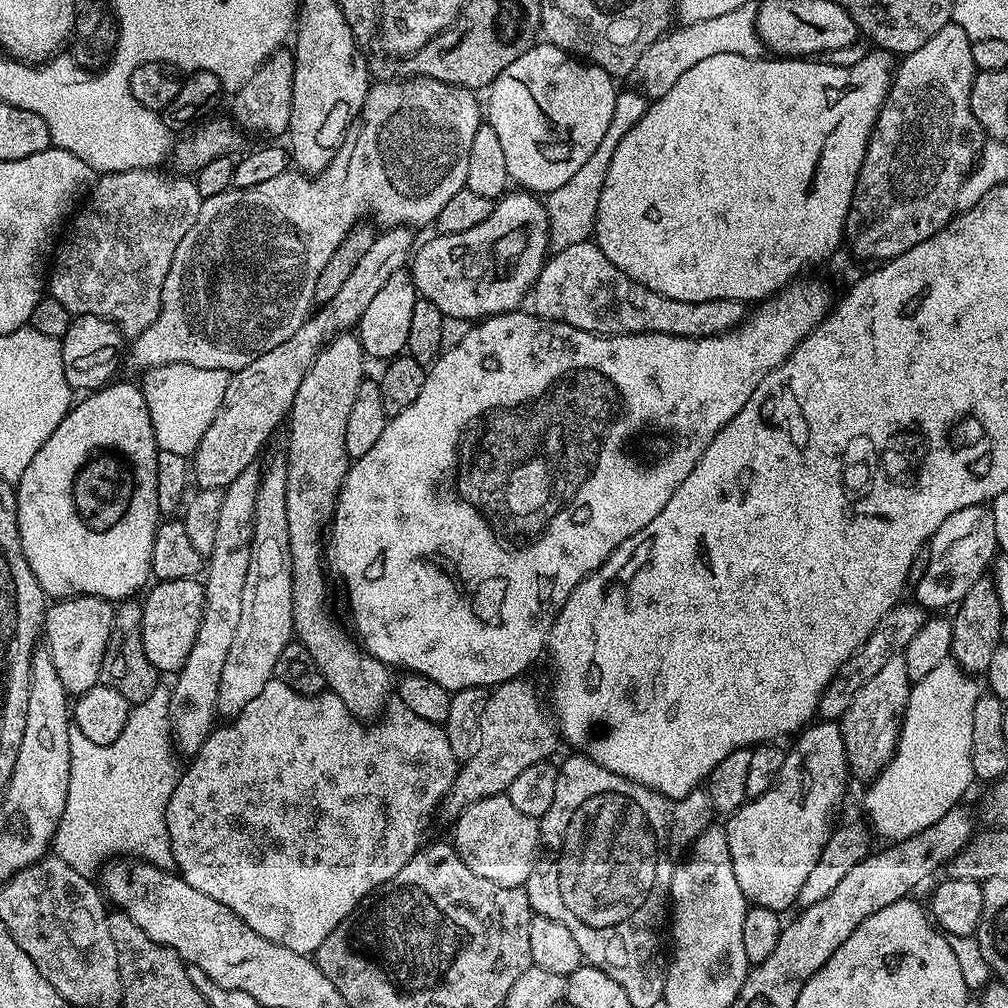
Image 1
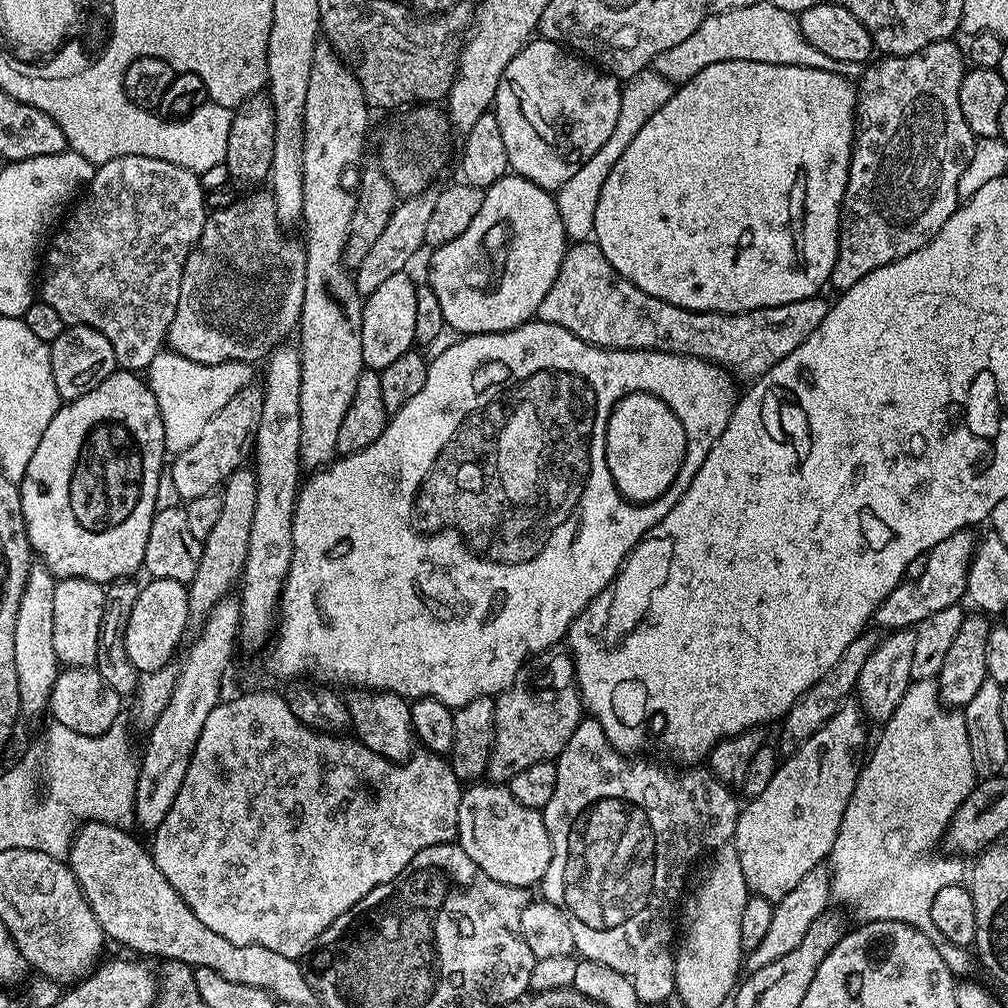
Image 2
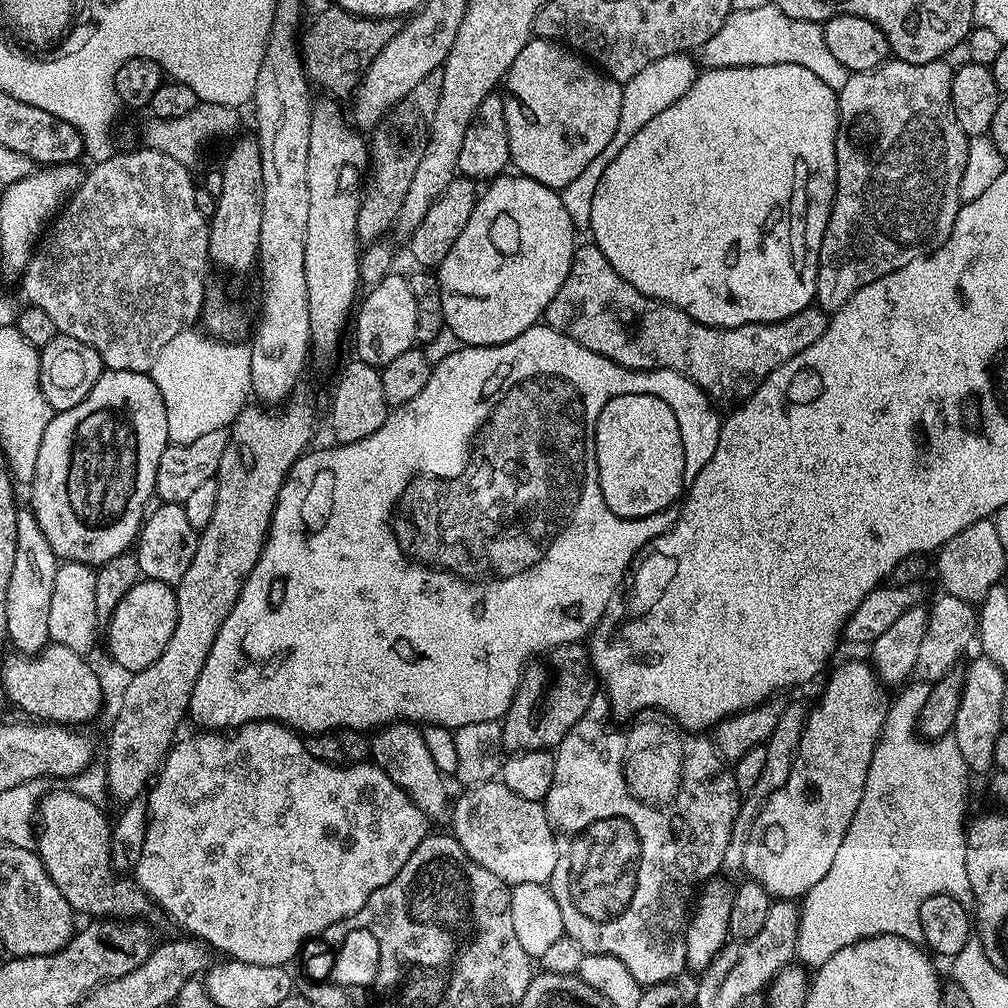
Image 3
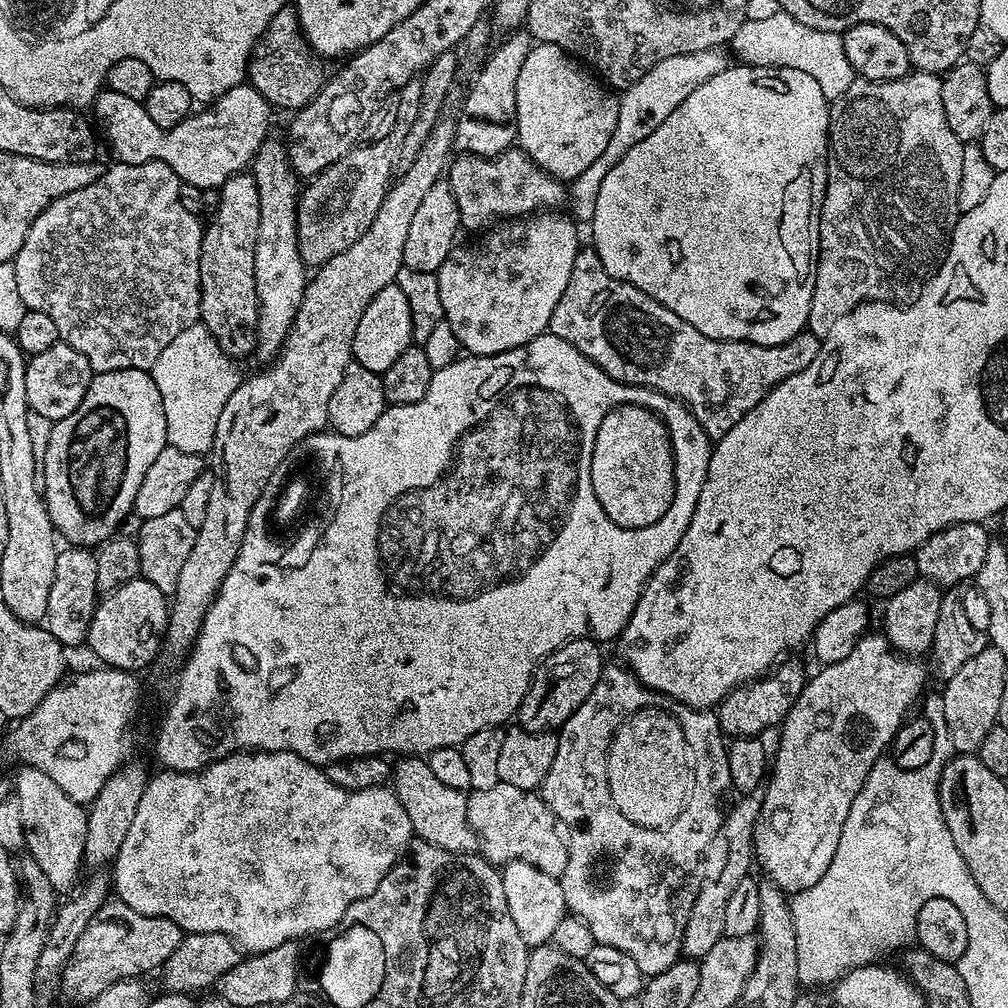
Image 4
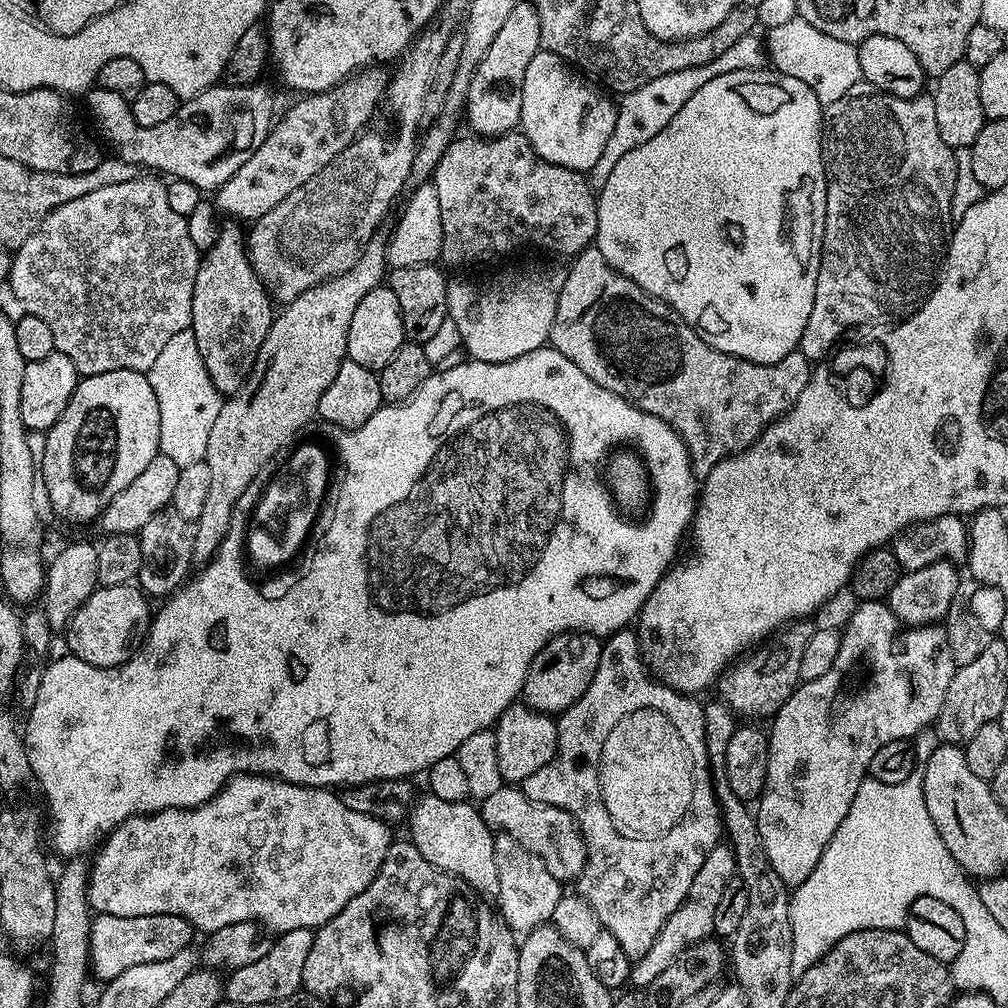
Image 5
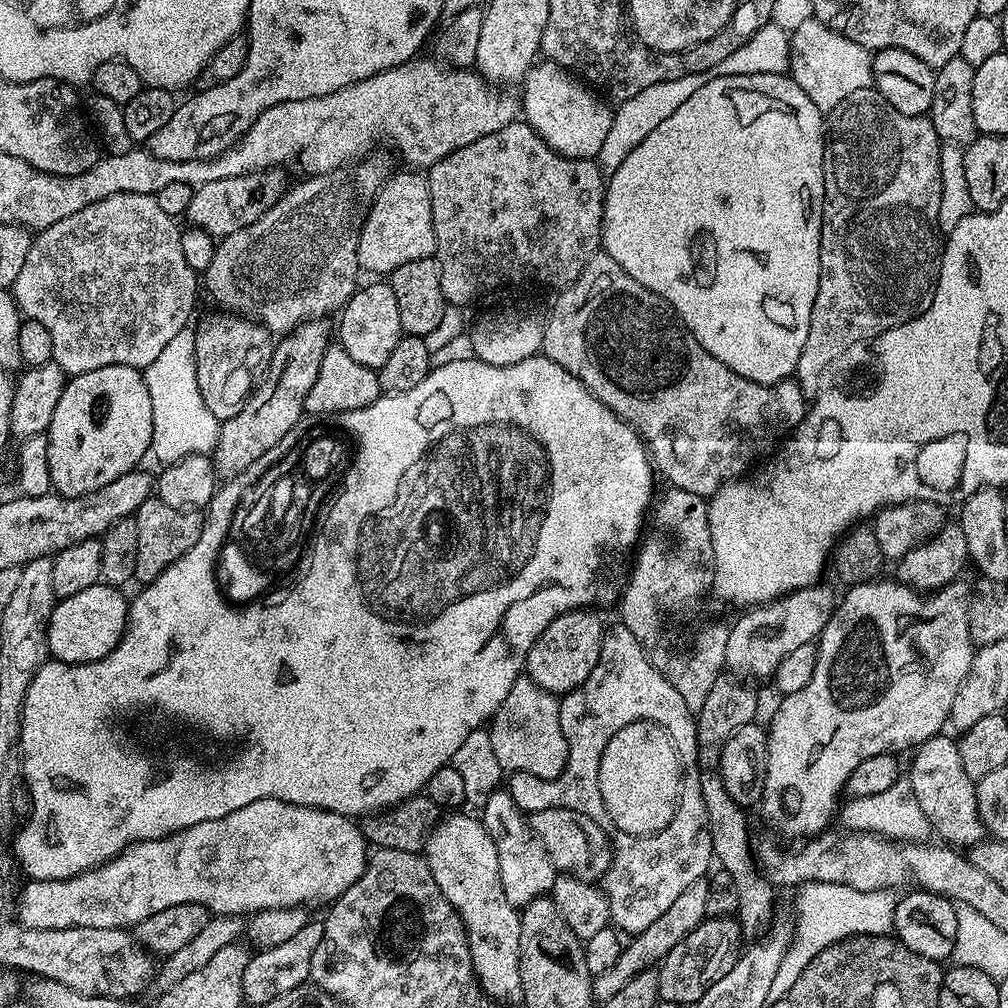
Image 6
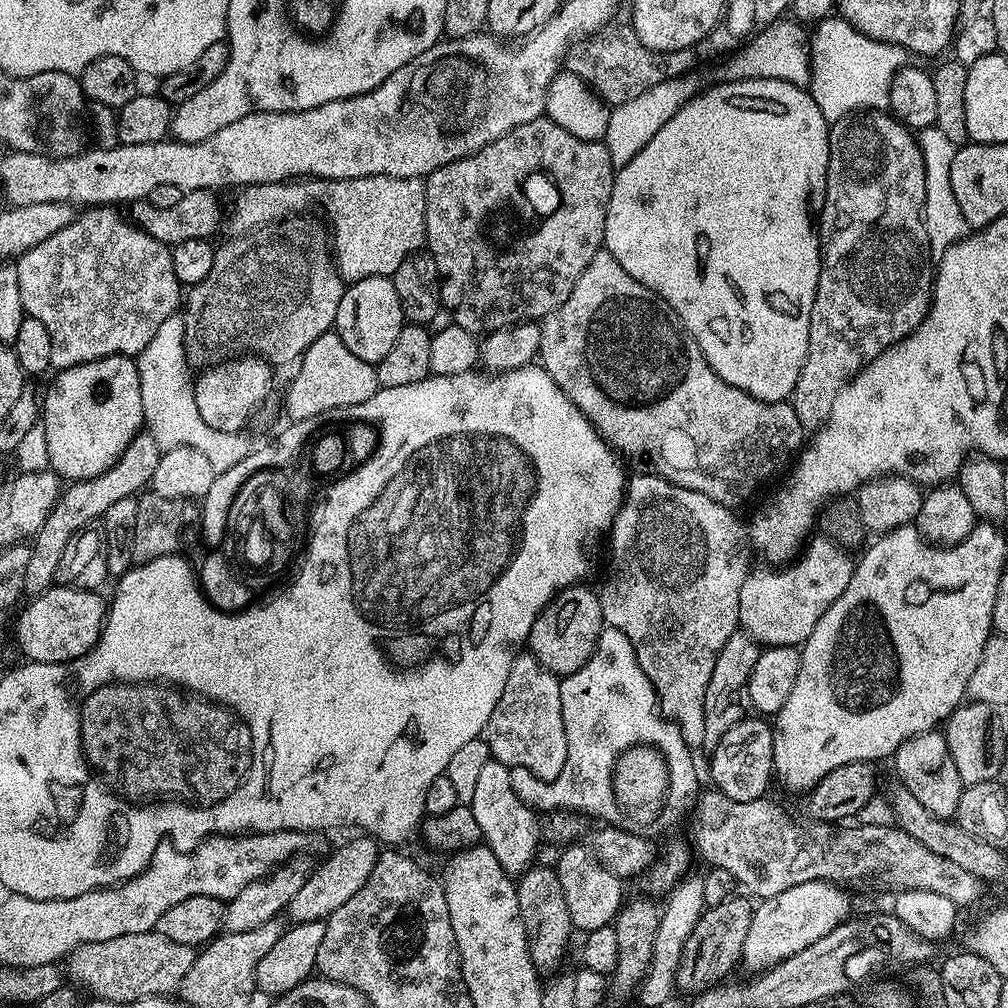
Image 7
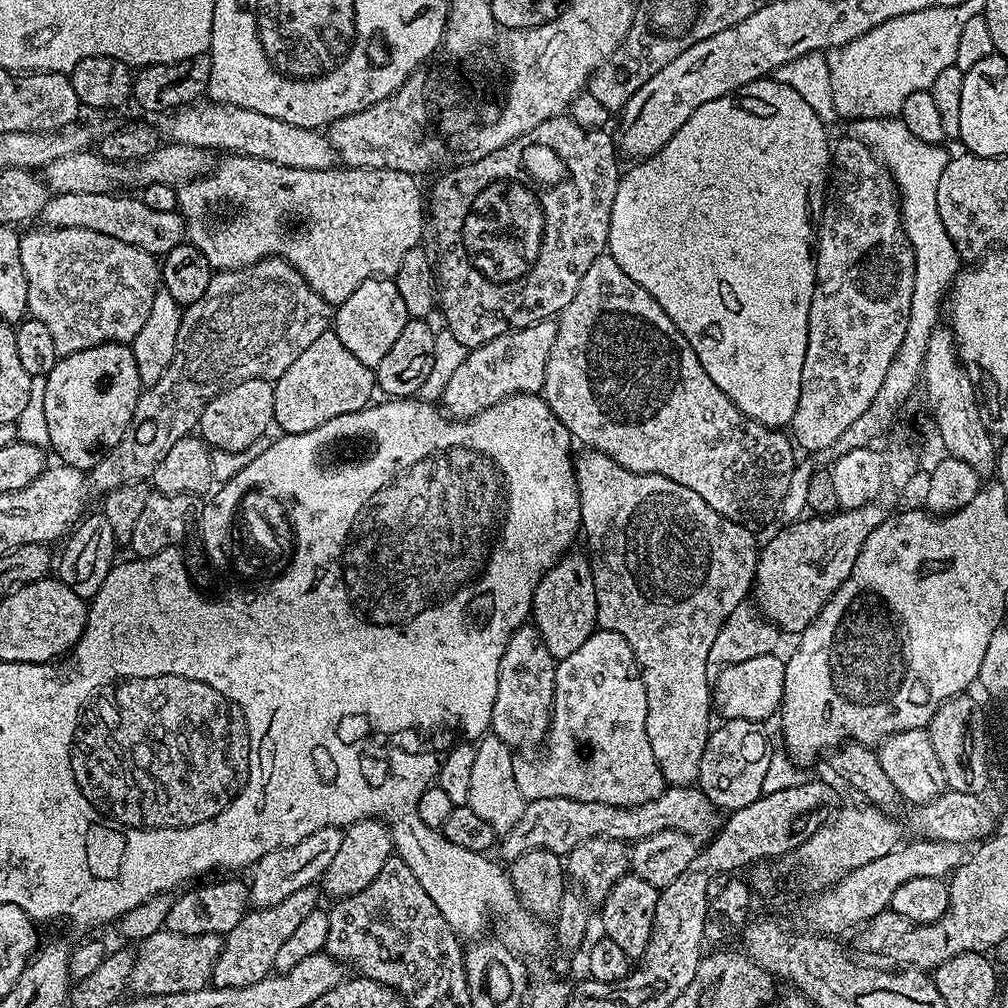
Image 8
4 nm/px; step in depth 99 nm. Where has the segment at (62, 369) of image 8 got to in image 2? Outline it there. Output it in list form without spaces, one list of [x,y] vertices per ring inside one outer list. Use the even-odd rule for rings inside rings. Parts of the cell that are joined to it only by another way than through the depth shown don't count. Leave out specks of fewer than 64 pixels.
[[[117,370],[98,382],[90,394],[61,403],[18,485],[28,544],[39,563],[57,578],[86,578],[101,586],[139,573],[146,538],[150,538],[150,522],[158,507],[156,495],[160,492],[160,471],[166,468],[164,456],[162,414],[147,379],[137,373]]]

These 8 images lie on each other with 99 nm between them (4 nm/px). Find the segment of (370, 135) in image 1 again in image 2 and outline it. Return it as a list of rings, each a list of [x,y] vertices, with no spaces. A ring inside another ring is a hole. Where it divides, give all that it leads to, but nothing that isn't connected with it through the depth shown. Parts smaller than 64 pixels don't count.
[[[424,102],[419,106],[409,107],[408,110],[405,116],[398,117],[385,130],[378,160],[379,167],[383,168],[394,190],[401,197],[417,196],[439,174],[440,167],[444,164],[444,155],[448,152],[448,128],[450,129],[450,121],[443,107]],[[256,190],[253,196],[248,196],[245,200],[229,202],[222,208],[209,211],[207,213],[204,229],[198,238],[198,242],[192,246],[186,262],[184,263],[184,273],[182,274],[182,286],[178,294],[178,310],[174,312],[174,322],[170,322],[170,330],[166,337],[166,344],[169,349],[194,362],[203,364],[217,364],[218,362],[230,362],[231,360],[243,360],[245,362],[263,361],[273,348],[285,343],[289,339],[288,335],[297,331],[302,314],[302,298],[306,294],[306,254],[304,245],[299,239],[287,240],[280,233],[281,217],[276,211],[274,198],[264,190]]]

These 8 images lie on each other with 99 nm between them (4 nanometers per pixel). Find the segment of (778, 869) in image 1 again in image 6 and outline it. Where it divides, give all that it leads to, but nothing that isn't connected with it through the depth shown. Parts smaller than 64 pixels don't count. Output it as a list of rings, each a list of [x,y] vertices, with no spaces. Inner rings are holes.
[[[877,578],[866,584],[858,584],[849,587],[839,597],[837,606],[832,612],[830,622],[821,630],[816,644],[816,665],[814,666],[814,676],[802,690],[794,694],[783,697],[776,708],[776,713],[772,716],[772,725],[767,725],[768,734],[768,765],[766,766],[766,786],[764,787],[764,799],[762,809],[764,816],[780,832],[785,832],[788,836],[800,836],[799,838],[811,838],[820,835],[829,827],[828,824],[837,815],[841,807],[840,792],[845,791],[848,779],[853,770],[866,758],[874,758],[878,754],[901,754],[909,748],[915,749],[924,744],[931,736],[941,735],[943,724],[949,723],[948,715],[950,706],[954,706],[954,694],[958,694],[958,686],[970,674],[970,662],[974,645],[970,638],[970,622],[968,621],[968,606],[970,595],[968,588],[961,582],[947,584],[944,588],[937,588],[927,594],[921,594],[913,590],[906,584],[900,583],[895,578]]]

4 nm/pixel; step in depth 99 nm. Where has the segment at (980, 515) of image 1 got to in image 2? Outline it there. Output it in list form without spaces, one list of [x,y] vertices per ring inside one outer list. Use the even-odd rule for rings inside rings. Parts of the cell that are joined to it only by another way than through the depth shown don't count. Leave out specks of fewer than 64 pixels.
[[[968,530],[955,532],[930,549],[927,569],[922,578],[905,579],[881,602],[874,617],[875,627],[880,630],[908,630],[920,624],[922,618],[930,618],[930,614],[935,614],[937,610],[960,604],[966,596],[968,567],[978,543],[977,537],[972,537],[972,534]]]

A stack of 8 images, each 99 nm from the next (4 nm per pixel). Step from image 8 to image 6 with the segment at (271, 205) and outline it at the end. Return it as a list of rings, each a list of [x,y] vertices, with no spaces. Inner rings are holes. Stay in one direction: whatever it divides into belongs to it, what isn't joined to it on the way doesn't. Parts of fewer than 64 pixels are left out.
[[[404,170],[397,176],[389,175],[380,193],[368,207],[368,217],[358,238],[358,262],[367,272],[391,274],[405,262],[436,255],[434,221],[431,218],[430,186],[428,177],[420,170]]]

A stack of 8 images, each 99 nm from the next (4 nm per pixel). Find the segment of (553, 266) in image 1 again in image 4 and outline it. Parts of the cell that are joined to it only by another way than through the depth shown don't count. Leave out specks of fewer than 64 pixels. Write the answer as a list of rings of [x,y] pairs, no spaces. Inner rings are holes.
[[[581,247],[574,260],[574,270],[570,270],[570,282],[566,282],[566,291],[558,298],[558,306],[554,306],[554,314],[550,314],[548,332],[551,335],[570,342],[590,362],[594,362],[610,378],[623,384],[633,384],[639,388],[653,388],[656,392],[665,392],[676,400],[687,404],[696,421],[706,430],[709,438],[719,438],[730,430],[730,426],[738,426],[762,398],[778,382],[790,378],[790,374],[798,374],[798,370],[806,370],[814,358],[818,358],[821,337],[813,332],[799,332],[785,344],[778,346],[758,346],[754,342],[741,340],[719,340],[706,338],[702,330],[694,330],[690,322],[682,322],[674,310],[666,310],[654,298],[642,294],[625,280],[606,274],[602,266],[602,258],[598,258],[595,247]]]

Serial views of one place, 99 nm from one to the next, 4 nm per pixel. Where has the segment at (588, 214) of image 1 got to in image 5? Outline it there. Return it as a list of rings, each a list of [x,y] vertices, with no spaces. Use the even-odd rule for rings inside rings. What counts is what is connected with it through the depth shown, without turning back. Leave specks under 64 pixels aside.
[[[749,34],[738,38],[734,46],[729,46],[724,53],[718,54],[714,62],[706,66],[690,66],[686,70],[674,70],[674,74],[662,74],[654,78],[654,82],[646,82],[646,86],[638,86],[638,90],[625,92],[619,97],[616,109],[616,121],[614,122],[614,134],[610,134],[610,142],[606,142],[606,150],[602,150],[602,155],[598,162],[594,162],[591,172],[587,173],[588,183],[593,189],[600,189],[610,178],[610,173],[614,171],[614,166],[622,158],[622,154],[630,154],[634,146],[642,146],[642,142],[650,142],[658,130],[663,130],[666,122],[686,106],[686,101],[698,91],[701,86],[706,86],[710,78],[718,74],[730,74],[734,70],[754,70],[763,68],[766,64],[766,44],[760,40],[756,34]]]

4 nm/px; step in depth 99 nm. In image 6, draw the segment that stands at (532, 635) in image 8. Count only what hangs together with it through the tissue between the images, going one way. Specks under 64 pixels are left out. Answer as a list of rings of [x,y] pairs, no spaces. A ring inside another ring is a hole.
[[[527,674],[519,676],[510,686],[510,694],[506,694],[502,706],[492,715],[486,731],[505,773],[525,772],[547,780],[562,774],[568,761],[568,743],[562,734],[560,700],[557,693],[542,690]]]

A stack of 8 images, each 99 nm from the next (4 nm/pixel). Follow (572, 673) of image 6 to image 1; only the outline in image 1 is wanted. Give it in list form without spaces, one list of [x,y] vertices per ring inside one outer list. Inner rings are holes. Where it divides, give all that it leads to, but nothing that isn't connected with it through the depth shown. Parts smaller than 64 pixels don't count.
[[[528,678],[507,680],[505,684],[497,684],[489,691],[486,710],[482,710],[482,744],[478,746],[478,752],[474,758],[463,761],[459,765],[454,782],[442,801],[442,812],[449,818],[455,818],[465,812],[470,804],[478,802],[482,798],[490,798],[507,793],[510,782],[522,774],[522,770],[534,766],[538,762],[552,758],[556,752],[556,740],[558,741],[558,728],[550,719],[549,713],[540,705],[540,696],[536,693],[534,685]]]

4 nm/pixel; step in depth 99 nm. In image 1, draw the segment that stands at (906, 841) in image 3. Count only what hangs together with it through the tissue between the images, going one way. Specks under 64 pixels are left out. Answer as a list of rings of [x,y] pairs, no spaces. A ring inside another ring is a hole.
[[[955,660],[942,662],[935,670],[930,670],[926,678],[915,681],[908,705],[904,711],[904,724],[900,727],[900,741],[896,747],[896,755],[877,774],[875,780],[867,785],[864,792],[864,812],[871,831],[884,842],[905,840],[926,826],[934,826],[951,808],[957,807],[960,800],[974,784],[972,759],[970,758],[970,742],[974,726],[974,702],[982,695],[982,684],[975,675],[964,672]]]

